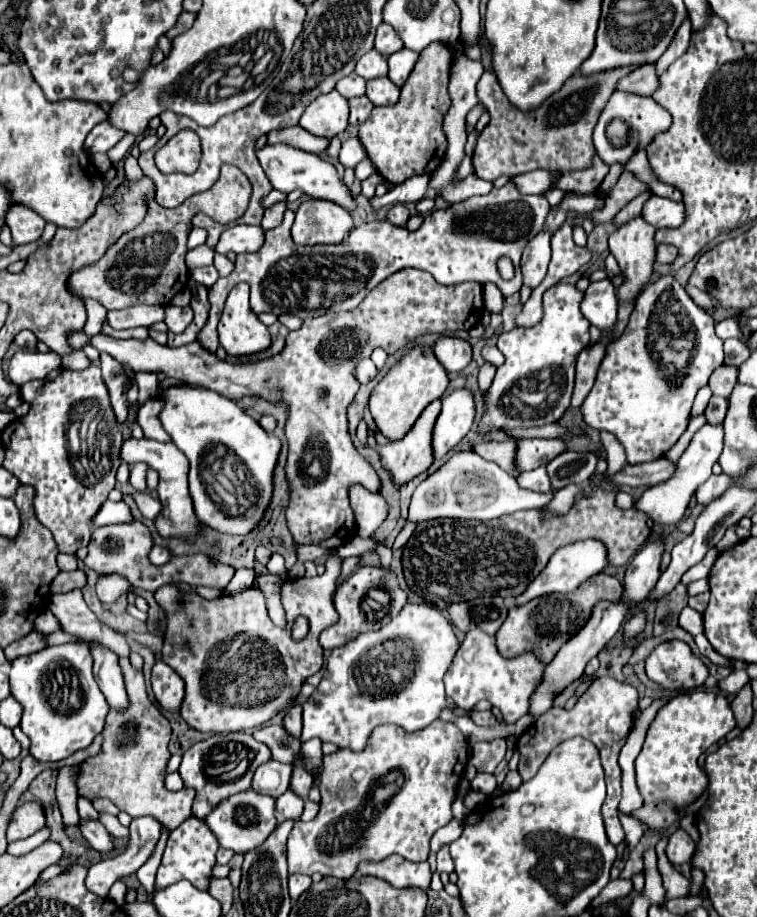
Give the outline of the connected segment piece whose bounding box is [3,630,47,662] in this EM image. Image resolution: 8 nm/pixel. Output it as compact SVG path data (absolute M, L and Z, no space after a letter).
M33 630L31 634L27 634L27 636L23 636L23 638L15 640L15 642L11 642L3 652L5 652L7 662L13 662L13 660L15 660L15 658L19 658L19 656L39 652L39 650L43 650L45 646L47 646L45 634L41 634L41 632Z

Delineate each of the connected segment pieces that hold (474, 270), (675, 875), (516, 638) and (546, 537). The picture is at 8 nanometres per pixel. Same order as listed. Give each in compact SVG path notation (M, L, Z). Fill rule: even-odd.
M507 182L503 188L493 188L487 196L473 196L465 202L453 204L447 210L433 210L431 214L425 216L421 228L415 232L409 232L407 228L399 228L387 220L385 222L367 222L367 224L353 228L351 234L345 238L345 242L321 244L321 246L299 246L291 238L291 226L293 226L295 212L287 210L283 222L277 228L265 232L265 244L261 246L261 250L257 250L255 254L237 254L235 270L227 278L219 278L217 284L213 288L209 288L209 302L211 302L209 320L203 326L203 330L199 332L197 342L203 348L207 348L207 352L217 352L217 348L219 348L217 324L219 324L227 294L239 282L247 282L251 286L251 308L257 314L261 314L261 312L273 312L277 316L295 314L303 320L319 316L331 308L333 310L353 310L383 278L387 278L403 268L425 270L425 272L433 274L433 278L439 284L457 284L457 282L467 282L467 280L473 280L479 284L493 282L503 292L503 296L515 294L521 290L521 270L519 270L521 252L523 252L525 244L529 242L529 238L537 236L543 230L545 218L549 212L551 212L551 206L545 196L541 196L541 194L525 196L517 190L517 186L513 182ZM501 256L511 258L511 262L515 266L515 276L511 280L503 280L499 274L497 260Z
M665 832L665 834L661 836L661 840L657 842L655 850L657 850L657 858L659 858L659 872L661 872L661 876L663 876L663 886L665 886L665 890L667 890L667 900L669 900L669 898L681 898L681 896L689 894L691 880L685 878L683 874L679 874L679 872L671 866L671 862L667 860L667 856L665 856L665 846L667 846L667 842L669 842L669 832Z
M595 574L595 578L589 578L583 582L575 592L569 594L547 594L541 598L535 598L523 606L515 606L509 610L507 622L503 622L501 630L495 634L497 638L497 650L505 658L515 658L519 654L535 654L541 658L543 664L549 664L563 642L577 634L587 618L591 618L591 610L595 604L607 600L607 602L619 602L623 594L623 584L615 576L609 574Z
M601 432L601 442L609 464L607 472L595 472L591 476L595 488L593 494L589 498L579 498L563 516L545 516L543 508L535 508L495 518L491 522L463 522L453 518L421 522L403 552L403 570L409 588L437 608L479 596L501 596L513 600L545 568L549 556L557 548L587 538L595 538L605 544L611 566L627 566L639 548L647 544L651 528L647 526L647 516L641 514L641 510L621 510L615 506L619 488L609 492L601 488L601 482L619 472L627 462L625 450L619 446L615 436Z

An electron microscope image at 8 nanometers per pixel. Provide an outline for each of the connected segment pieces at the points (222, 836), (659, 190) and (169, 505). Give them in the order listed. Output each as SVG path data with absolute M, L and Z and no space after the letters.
M253 788L219 802L219 806L215 806L215 810L211 810L211 814L205 818L205 822L219 838L219 844L223 848L231 848L233 852L249 852L257 848L279 824L275 818L275 800L271 796L257 794Z
M637 152L635 158L629 162L629 172L635 174L653 194L667 196L667 198L671 198L671 200L681 200L681 198L683 198L681 192L679 192L675 186L661 182L661 180L653 174L653 170L651 170L651 166L649 166L649 160L647 160L647 158L641 158L641 156L645 156L645 152Z
M127 440L121 446L121 460L123 462L147 462L151 468L155 468L159 472L159 486L157 486L157 494L159 494L159 502L161 502L161 512L155 518L155 528L163 538L185 538L185 540L193 540L203 532L203 526L199 522L199 518L193 512L193 502L189 496L189 486L187 486L187 470L189 470L189 462L187 458L183 458L181 450L175 448L173 444L161 444L155 440Z

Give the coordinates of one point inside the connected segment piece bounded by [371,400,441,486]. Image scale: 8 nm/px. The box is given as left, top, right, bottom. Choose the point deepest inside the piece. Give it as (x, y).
(406, 458)

